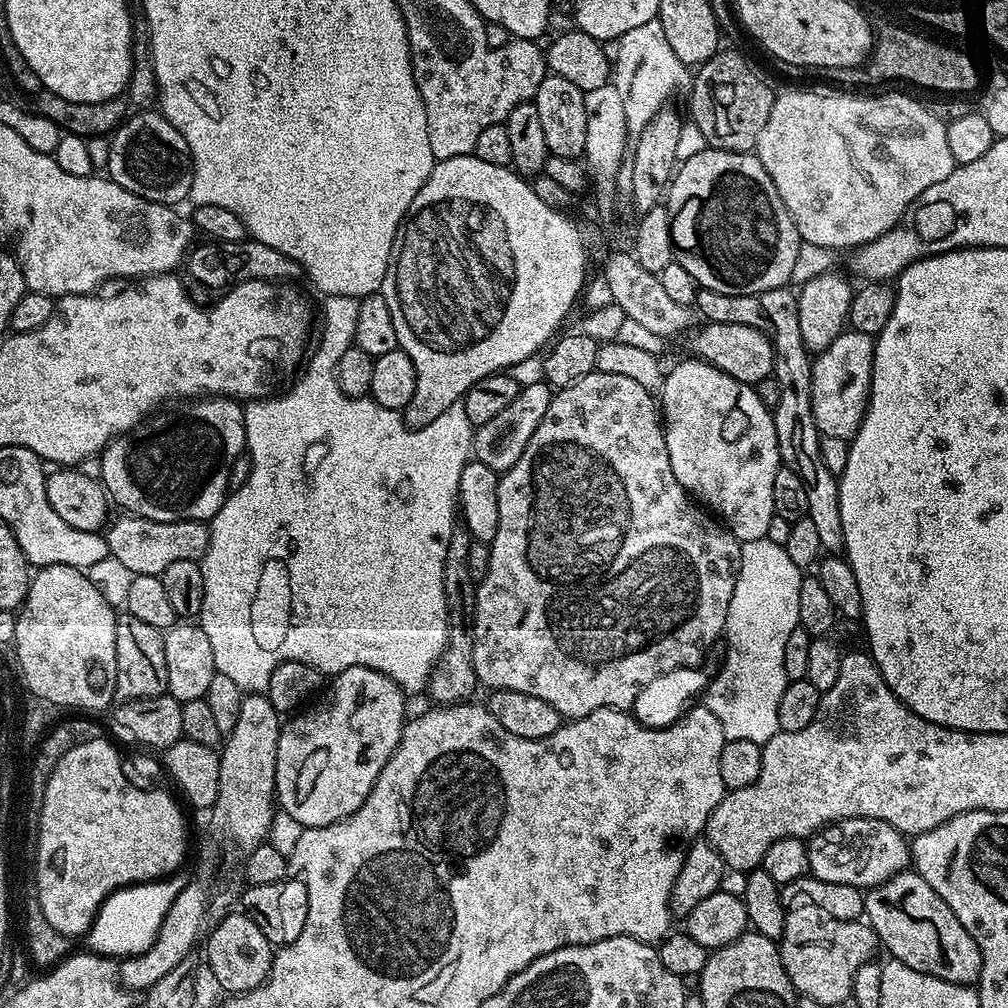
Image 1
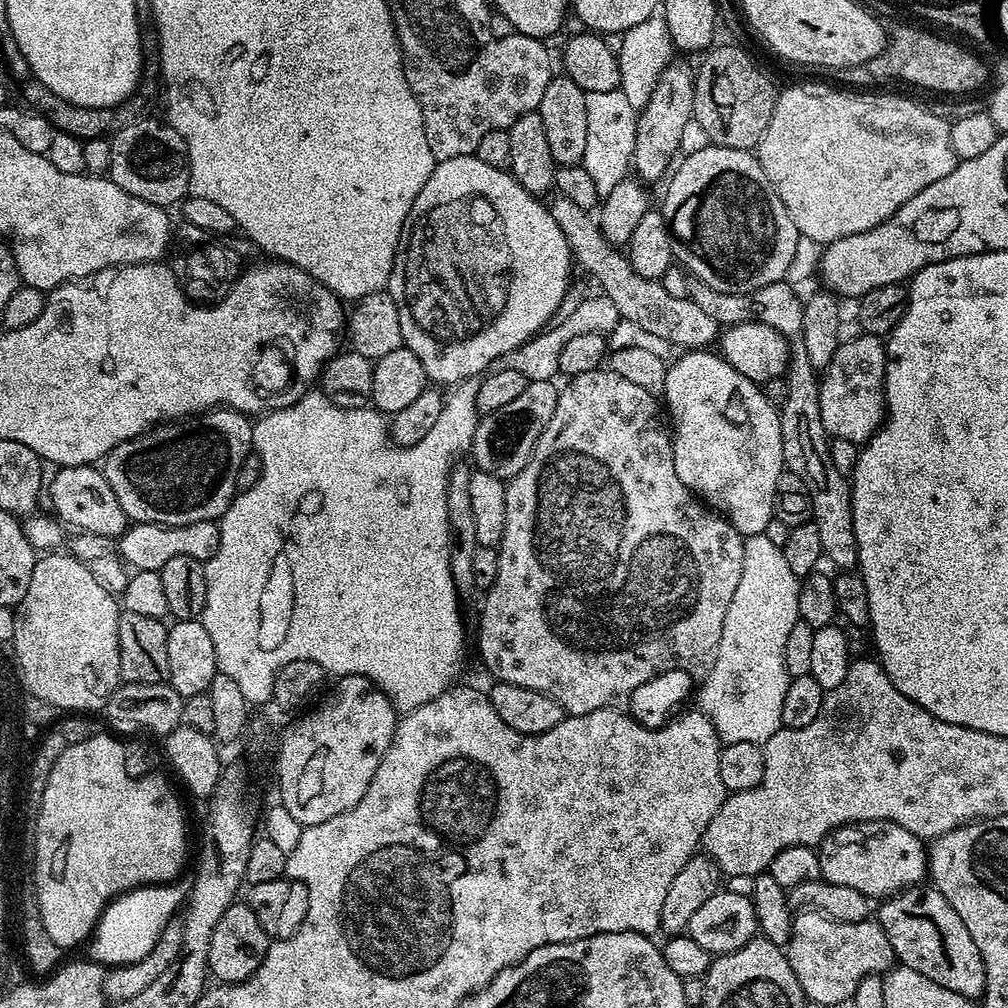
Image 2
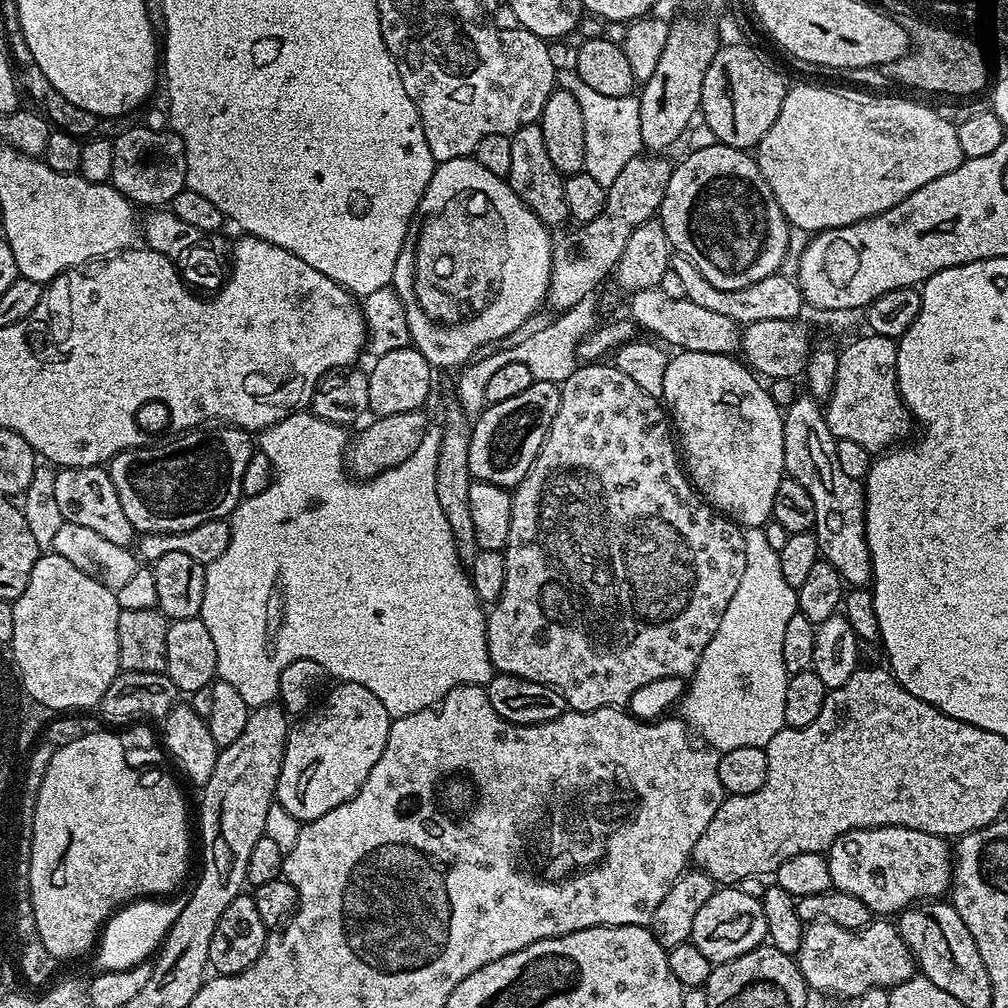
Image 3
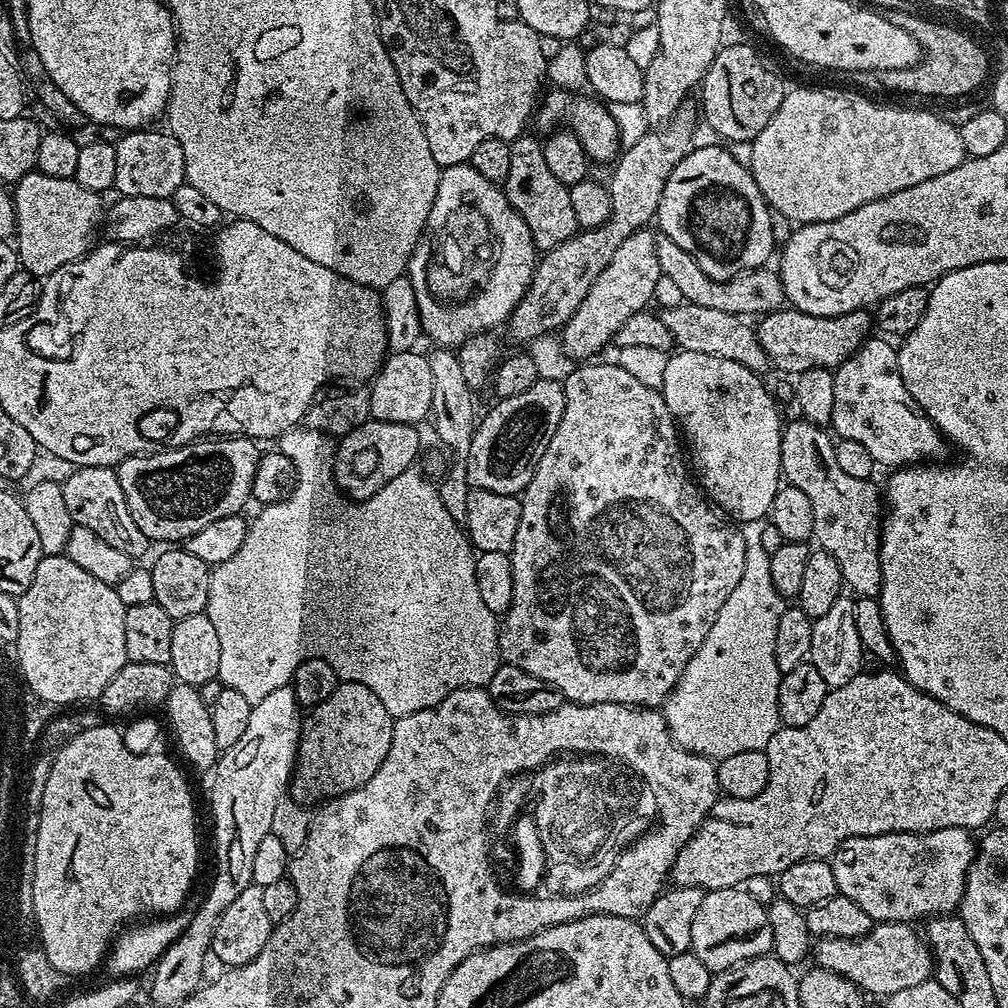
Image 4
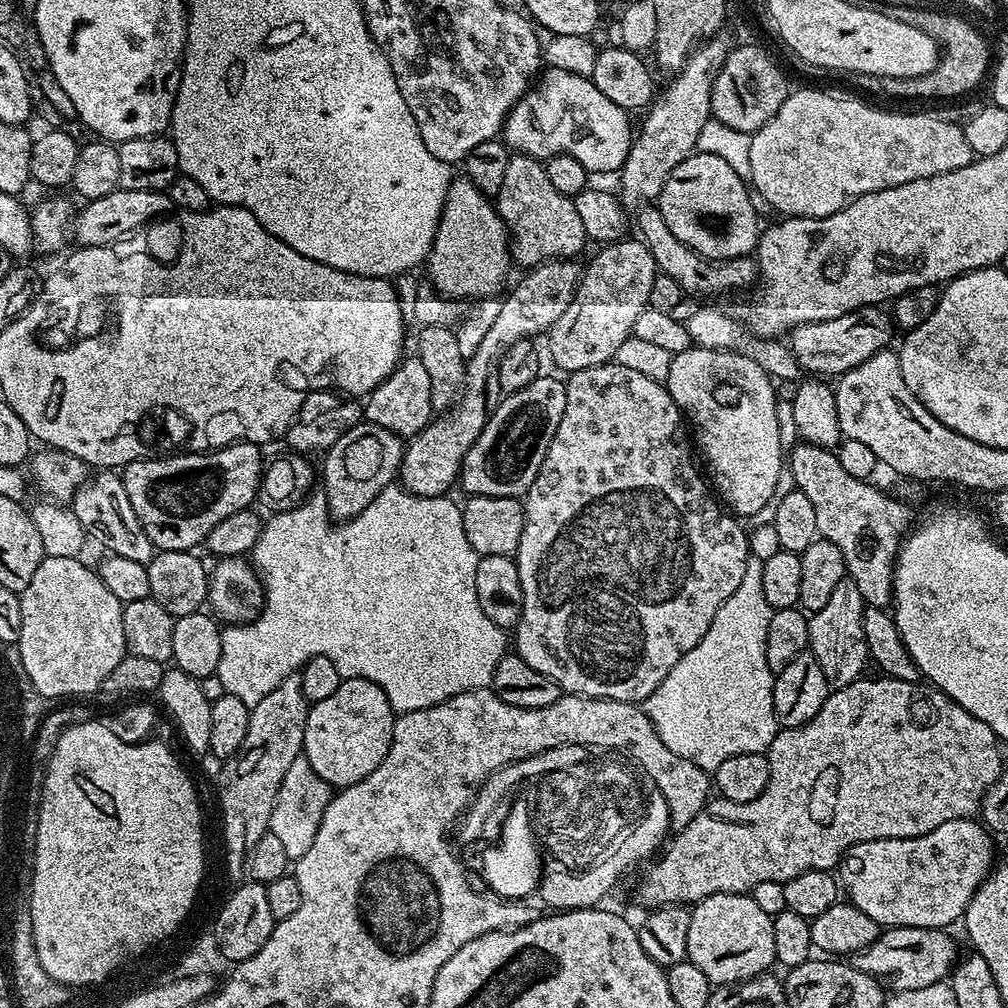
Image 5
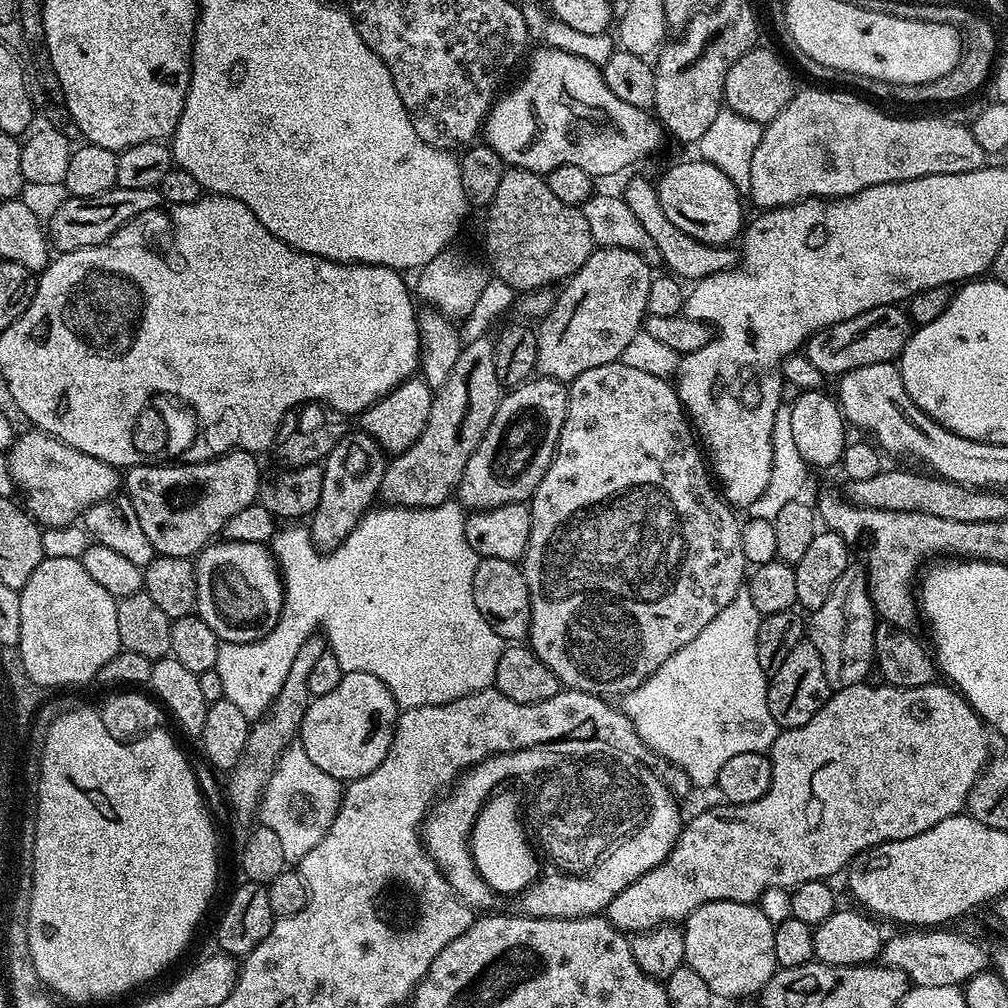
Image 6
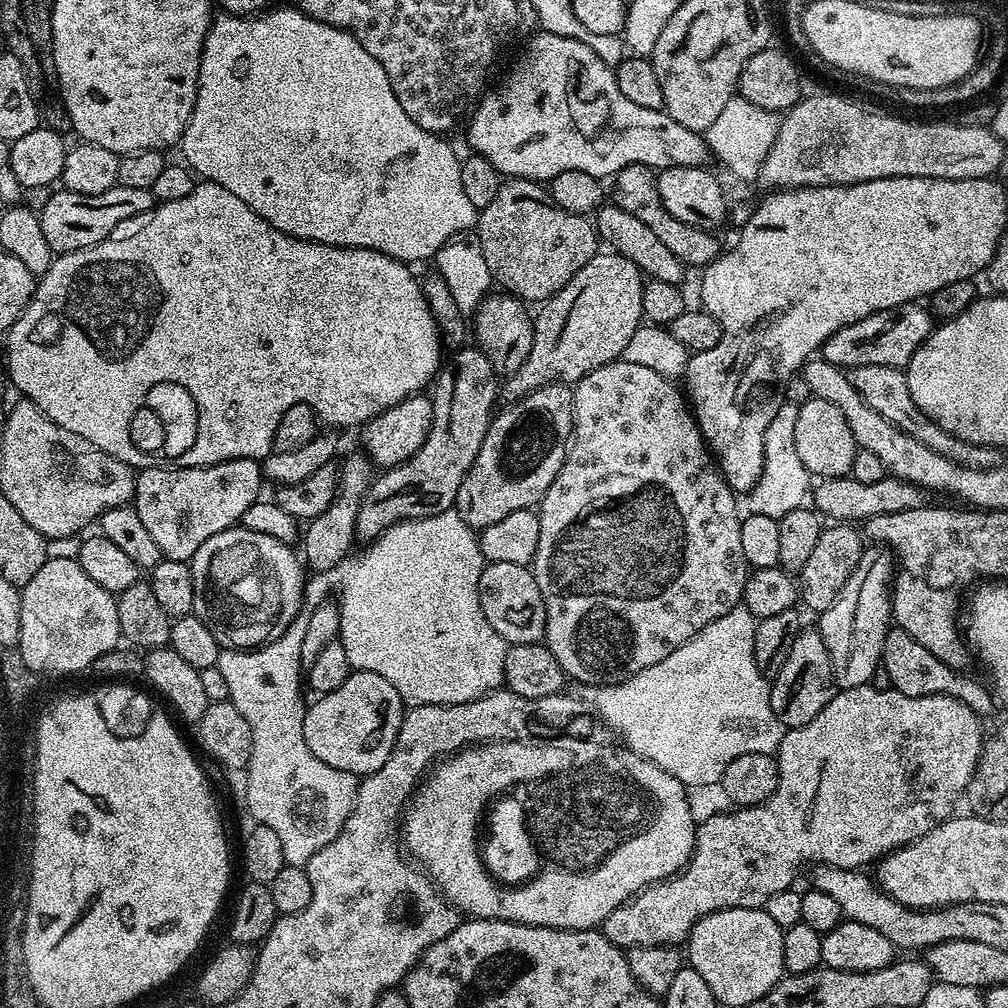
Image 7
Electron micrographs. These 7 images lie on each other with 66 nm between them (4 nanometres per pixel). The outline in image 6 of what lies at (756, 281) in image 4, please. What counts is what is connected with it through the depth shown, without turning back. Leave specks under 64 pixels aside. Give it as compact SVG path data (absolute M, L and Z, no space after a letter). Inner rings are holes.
M636 176L622 189L622 195L626 206L630 206L630 210L634 210L634 214L638 217L638 222L642 222L646 234L650 234L650 238L654 238L654 246L658 246L663 267L668 267L665 269L671 275L684 282L695 282L710 274L718 274L725 272L727 268L736 267L738 252L735 247L698 242L694 238L690 238L690 234L686 234L686 230L678 230L678 226L674 226L674 222L670 222L670 218L666 218L660 205L657 185L653 181L651 184L646 177Z

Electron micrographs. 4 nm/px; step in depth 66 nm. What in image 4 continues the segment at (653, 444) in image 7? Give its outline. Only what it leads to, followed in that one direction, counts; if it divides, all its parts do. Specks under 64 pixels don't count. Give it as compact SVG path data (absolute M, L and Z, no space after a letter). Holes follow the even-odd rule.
M600 362L581 363L562 381L565 398L562 422L558 422L558 430L554 430L554 438L550 438L550 446L546 446L546 454L542 454L534 478L530 478L520 496L522 522L518 522L518 534L514 534L510 553L514 598L500 624L500 659L505 664L518 666L518 670L526 670L526 674L534 674L534 678L542 678L542 682L550 682L550 686L563 694L565 701L573 704L660 706L680 681L680 675L690 658L694 658L698 646L702 646L706 634L710 634L718 610L722 610L726 598L730 598L734 586L742 579L746 562L744 534L709 503L697 481L688 477L688 468L680 453L677 422L659 391L638 382L616 362L596 363Z

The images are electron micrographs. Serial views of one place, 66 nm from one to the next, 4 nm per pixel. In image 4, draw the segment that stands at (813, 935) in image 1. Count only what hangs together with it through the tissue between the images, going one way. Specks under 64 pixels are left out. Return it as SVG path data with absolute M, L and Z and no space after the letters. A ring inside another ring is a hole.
M873 923L863 938L836 938L825 936L814 944L814 960L819 967L830 970L850 982L854 982L861 992L869 997L887 998L898 994L898 990L910 990L922 986L922 982L933 979L934 953L928 947L923 935L915 932L911 923Z

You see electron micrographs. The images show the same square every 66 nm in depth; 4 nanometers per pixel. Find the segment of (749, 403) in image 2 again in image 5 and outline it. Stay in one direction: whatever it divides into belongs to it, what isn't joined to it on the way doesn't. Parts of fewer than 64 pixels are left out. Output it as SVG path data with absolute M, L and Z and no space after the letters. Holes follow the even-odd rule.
M691 346L673 355L666 387L687 423L694 429L699 455L701 452L708 463L707 475L719 499L740 518L756 515L767 503L775 501L775 487L786 464L786 448L779 442L778 414L775 413L776 390L768 372L742 352L719 352Z

